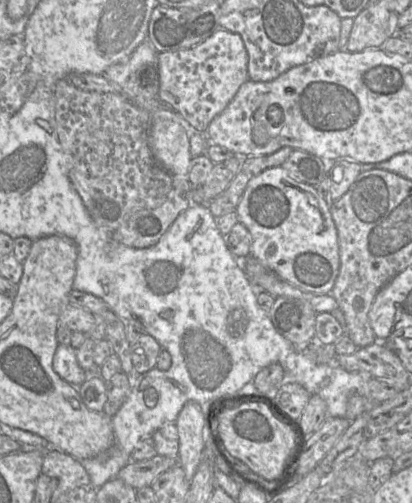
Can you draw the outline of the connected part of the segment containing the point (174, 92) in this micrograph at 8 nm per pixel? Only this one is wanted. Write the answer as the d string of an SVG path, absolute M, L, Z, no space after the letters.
M219 28L193 48L158 53L158 71L158 99L206 135L210 122L227 107L240 86L249 80L248 54L239 34Z

